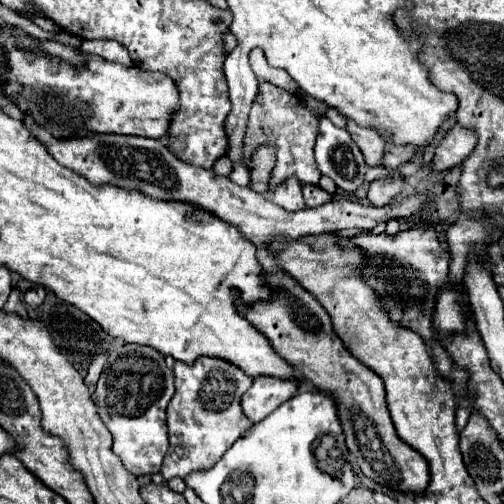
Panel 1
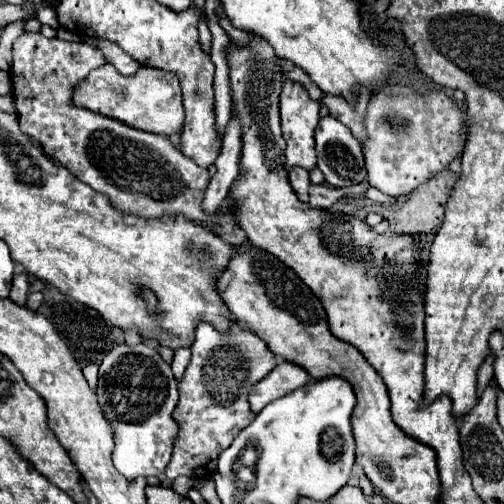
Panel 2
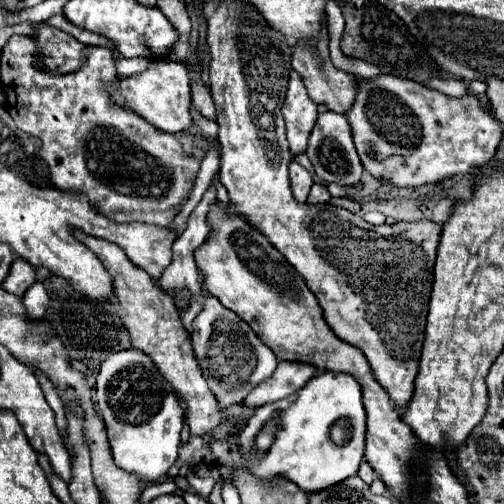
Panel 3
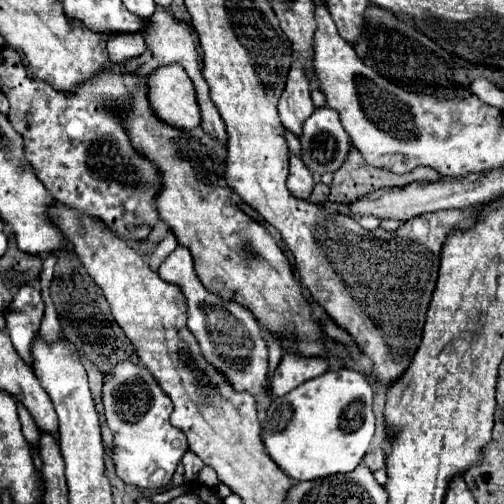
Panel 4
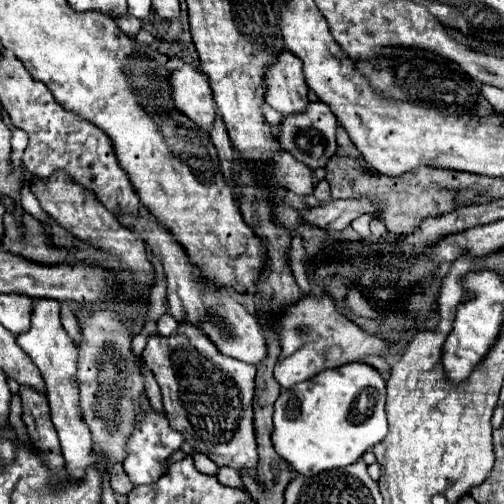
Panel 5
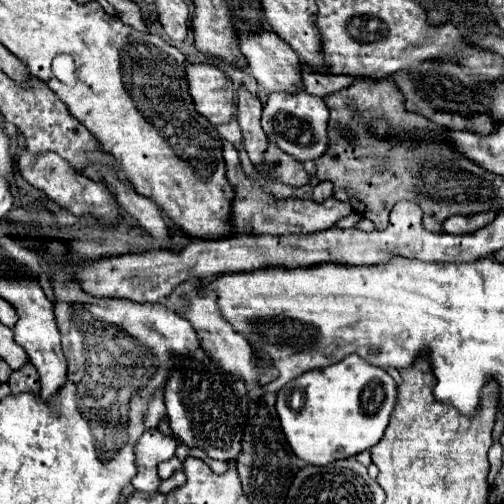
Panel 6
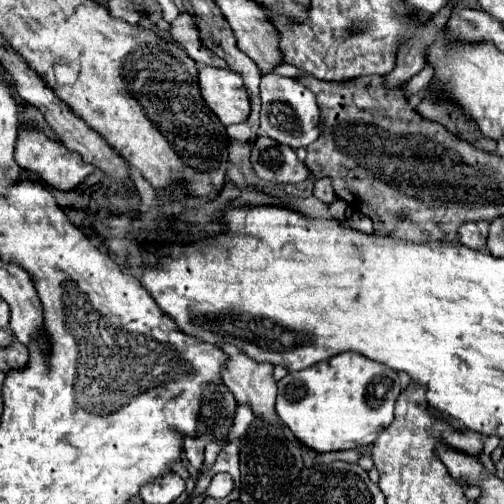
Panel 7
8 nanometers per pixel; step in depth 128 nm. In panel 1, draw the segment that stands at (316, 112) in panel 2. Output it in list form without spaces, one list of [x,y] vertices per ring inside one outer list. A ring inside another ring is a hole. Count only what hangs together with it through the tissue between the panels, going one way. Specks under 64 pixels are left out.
[[[262,82],[258,88],[258,96],[252,104],[250,116],[248,116],[248,126],[246,126],[246,136],[244,136],[244,164],[250,166],[250,160],[254,156],[254,152],[262,146],[262,144],[270,144],[276,148],[276,164],[272,168],[272,176],[270,176],[270,186],[268,186],[268,194],[282,184],[284,180],[288,180],[290,176],[298,178],[302,184],[314,184],[318,186],[320,180],[320,170],[314,162],[314,140],[318,136],[318,116],[312,114],[300,100],[296,94],[290,94],[288,90],[282,90],[270,82]]]

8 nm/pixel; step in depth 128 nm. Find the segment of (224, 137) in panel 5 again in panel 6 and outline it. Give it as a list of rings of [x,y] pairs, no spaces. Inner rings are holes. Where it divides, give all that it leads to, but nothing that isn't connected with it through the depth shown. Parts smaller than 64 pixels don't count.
[[[224,142],[224,162],[226,162],[226,177],[235,191],[236,208],[232,204],[232,226],[238,234],[254,232],[254,234],[274,234],[274,236],[284,236],[284,234],[312,234],[312,232],[322,232],[332,226],[344,216],[352,212],[352,206],[348,202],[340,202],[336,198],[328,198],[326,202],[314,202],[314,200],[276,200],[272,194],[264,192],[254,180],[250,180],[238,160],[238,152],[230,142]]]

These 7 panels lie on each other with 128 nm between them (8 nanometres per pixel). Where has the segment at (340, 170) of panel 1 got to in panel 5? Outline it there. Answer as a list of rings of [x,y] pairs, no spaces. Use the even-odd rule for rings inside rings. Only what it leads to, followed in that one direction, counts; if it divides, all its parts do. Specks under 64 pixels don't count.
[[[310,102],[308,108],[302,114],[292,114],[284,118],[278,134],[280,146],[290,152],[296,160],[304,162],[310,170],[324,168],[324,164],[330,162],[330,158],[336,154],[336,116],[324,102]]]

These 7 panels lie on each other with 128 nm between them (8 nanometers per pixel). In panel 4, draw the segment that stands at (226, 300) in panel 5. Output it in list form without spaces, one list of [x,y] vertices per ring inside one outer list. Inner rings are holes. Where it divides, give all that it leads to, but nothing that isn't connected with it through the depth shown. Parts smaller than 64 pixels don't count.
[[[180,244],[160,264],[158,276],[168,284],[176,284],[186,296],[188,328],[196,336],[206,362],[214,366],[232,386],[238,386],[236,392],[264,392],[268,376],[268,346],[256,318],[248,314],[246,308],[234,302],[224,302],[220,296],[208,292],[194,272],[190,250]]]

